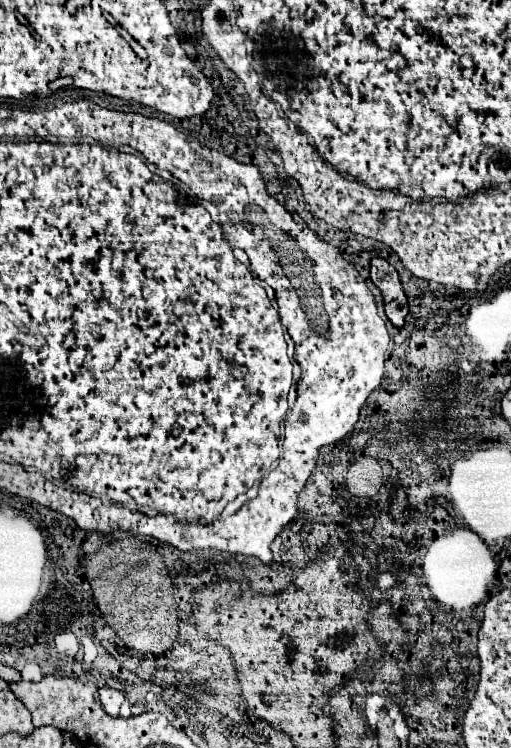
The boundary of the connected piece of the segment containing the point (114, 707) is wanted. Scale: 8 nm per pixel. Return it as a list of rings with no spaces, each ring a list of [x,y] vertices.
[[[100,688],[100,702],[108,716],[118,716],[120,704],[124,702],[124,694],[112,688]]]

